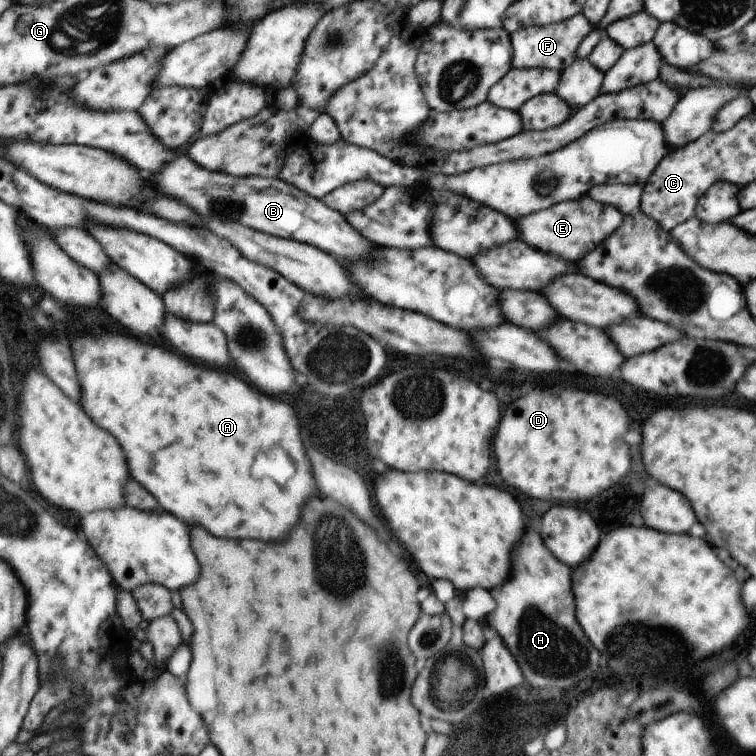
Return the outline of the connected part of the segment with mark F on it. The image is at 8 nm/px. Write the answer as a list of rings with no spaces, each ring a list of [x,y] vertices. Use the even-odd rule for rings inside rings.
[[[583,14],[572,16],[557,24],[529,26],[510,34],[513,68],[551,68],[559,73],[575,60],[575,50],[593,25]]]

